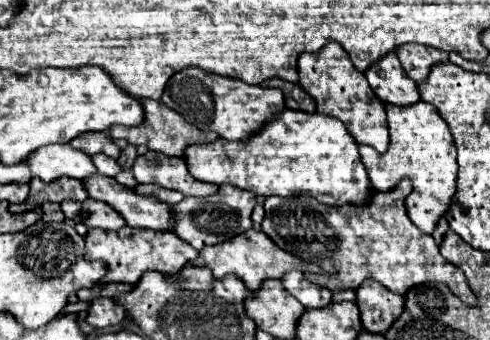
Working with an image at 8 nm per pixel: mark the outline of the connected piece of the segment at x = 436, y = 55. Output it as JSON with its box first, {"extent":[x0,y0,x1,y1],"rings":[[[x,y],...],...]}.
{"extent":[396,45,448,85],"rings":[[[402,45],[396,51],[404,71],[408,73],[410,79],[414,79],[418,85],[426,81],[430,67],[438,63],[448,63],[448,53],[424,45]]]}

